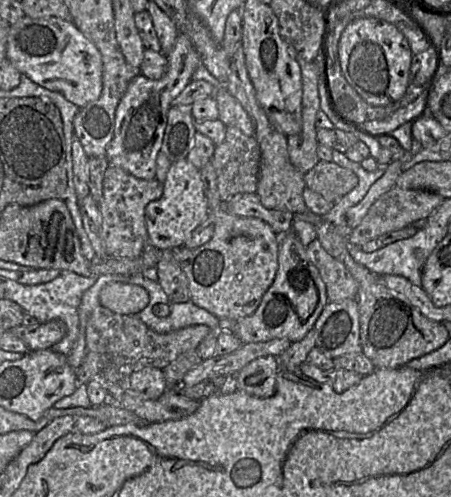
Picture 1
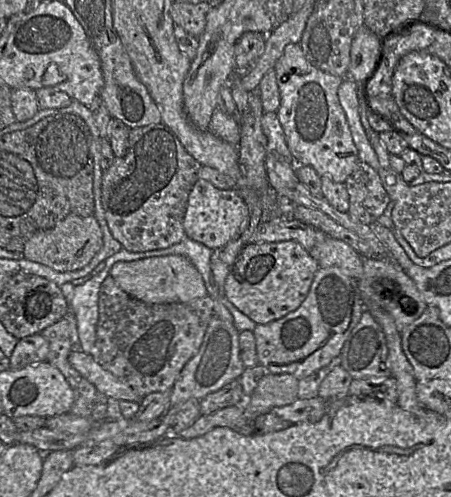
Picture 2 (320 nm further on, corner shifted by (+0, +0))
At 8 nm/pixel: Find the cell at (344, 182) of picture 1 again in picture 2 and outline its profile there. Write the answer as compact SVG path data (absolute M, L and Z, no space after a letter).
M361 160L344 185L349 194L348 213L364 225L376 222L391 203L378 172Z

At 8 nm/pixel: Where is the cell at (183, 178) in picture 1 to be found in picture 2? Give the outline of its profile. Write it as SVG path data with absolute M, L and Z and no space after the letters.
M199 179L190 192L183 227L187 238L210 249L229 243L237 234L248 214L245 201L235 189L219 189L210 182Z

